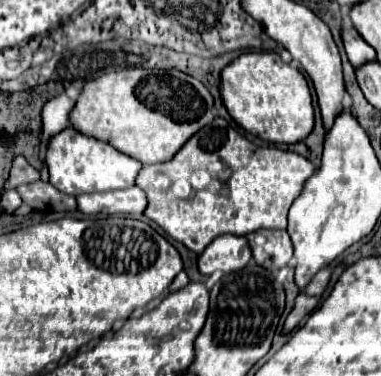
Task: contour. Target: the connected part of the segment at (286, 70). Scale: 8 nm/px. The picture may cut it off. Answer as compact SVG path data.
M248 52L220 72L220 96L232 120L266 142L300 142L314 128L314 108L302 72L274 52Z

